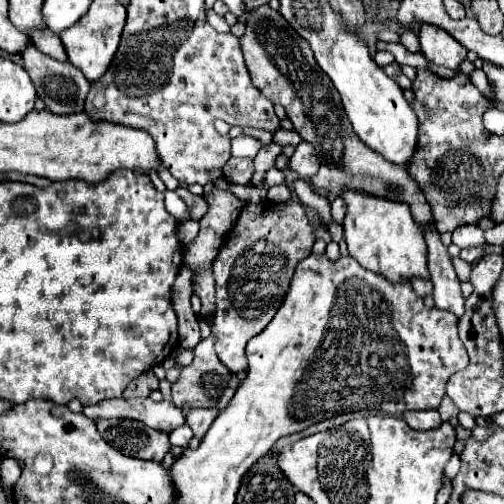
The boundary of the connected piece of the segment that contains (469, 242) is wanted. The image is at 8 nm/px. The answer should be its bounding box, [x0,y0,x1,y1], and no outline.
[453,225,485,249]

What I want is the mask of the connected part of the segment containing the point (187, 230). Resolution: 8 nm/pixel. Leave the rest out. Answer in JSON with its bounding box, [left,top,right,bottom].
[177,220,200,245]

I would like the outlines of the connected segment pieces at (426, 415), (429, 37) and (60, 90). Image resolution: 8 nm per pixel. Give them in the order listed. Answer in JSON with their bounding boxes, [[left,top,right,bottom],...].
[[403,411,443,431],[419,23,467,69],[21,43,89,115]]

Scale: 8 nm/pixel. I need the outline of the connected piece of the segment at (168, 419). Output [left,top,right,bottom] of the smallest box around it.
[83,399,185,433]

